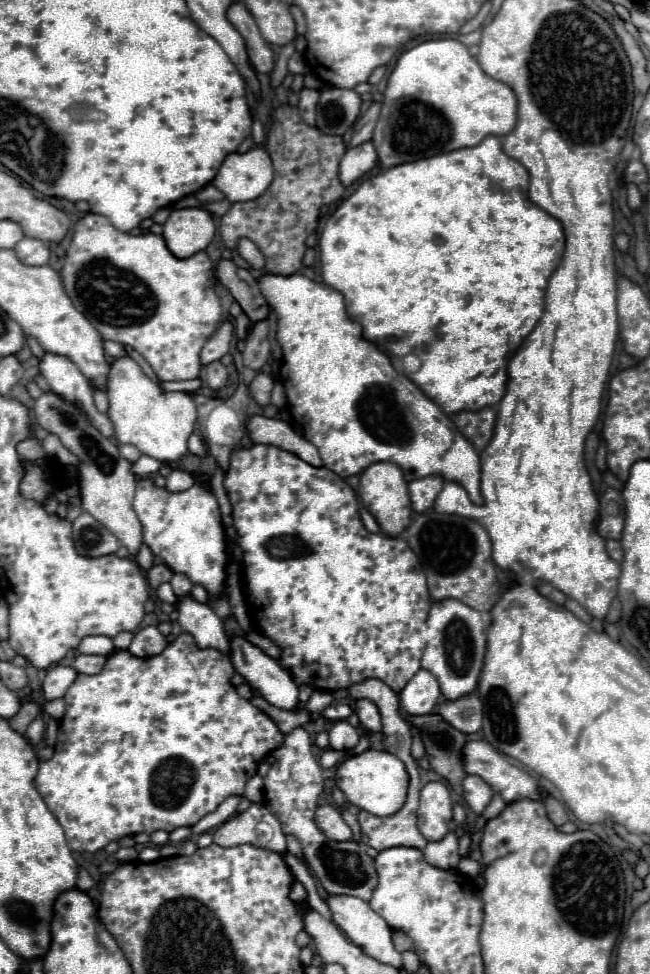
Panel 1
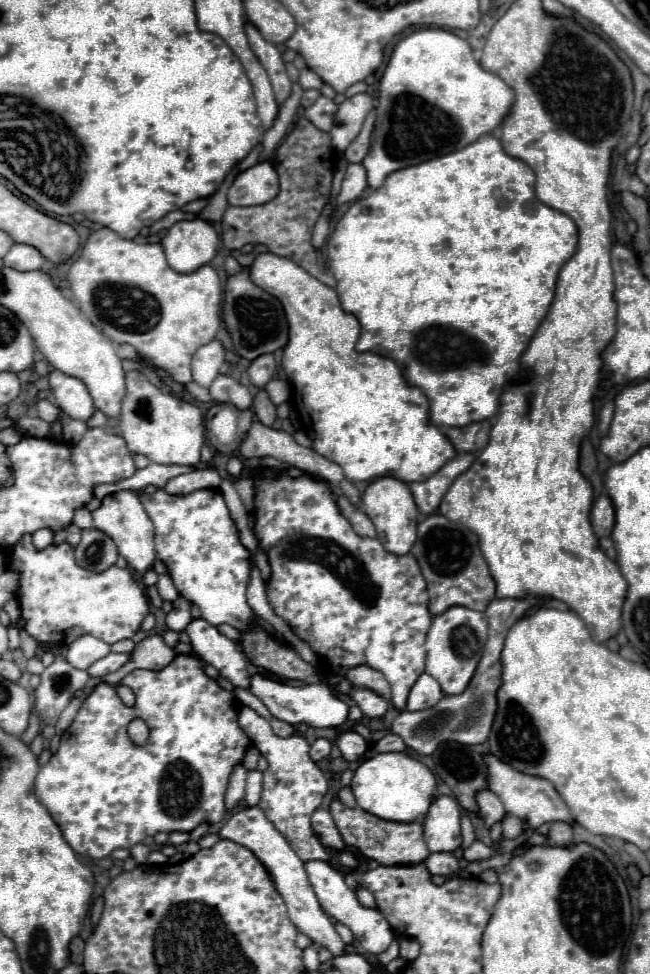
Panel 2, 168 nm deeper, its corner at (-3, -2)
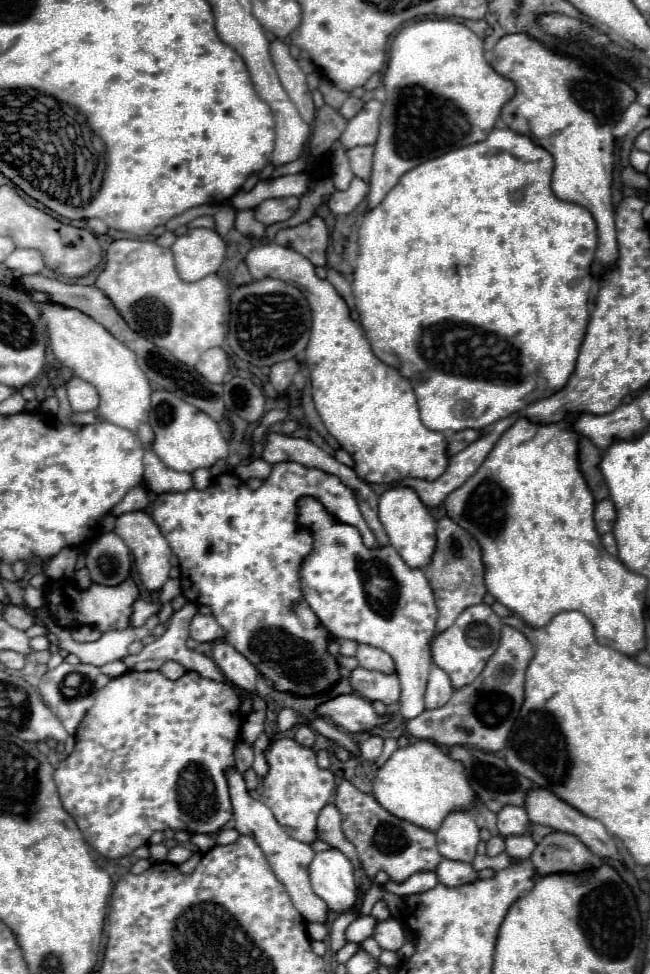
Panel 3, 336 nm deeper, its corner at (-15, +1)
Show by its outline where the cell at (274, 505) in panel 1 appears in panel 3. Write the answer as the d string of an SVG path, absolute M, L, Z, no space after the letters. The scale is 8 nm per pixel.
M312 497L300 499L298 513L300 523L310 527L316 537L314 551L306 557L300 571L304 599L334 637L388 651L402 683L400 715L406 721L414 719L426 711L424 691L432 667L430 639L436 627L436 605L428 579L422 569L406 567L392 545L382 549L364 547L358 529L332 519L320 501Z

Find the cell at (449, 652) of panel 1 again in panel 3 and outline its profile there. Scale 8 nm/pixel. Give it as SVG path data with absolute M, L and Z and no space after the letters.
M480 603L480 605L472 605L466 611L462 611L462 615L456 619L456 623L434 639L432 661L434 661L434 665L438 665L442 671L448 673L454 689L460 689L460 687L472 683L480 675L486 661L498 647L500 629L502 629L502 621L492 613L490 605Z

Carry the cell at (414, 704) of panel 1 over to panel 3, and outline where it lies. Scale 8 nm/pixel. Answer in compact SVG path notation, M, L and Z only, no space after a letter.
M432 667L430 677L428 677L428 689L426 689L426 709L436 709L442 707L444 703L448 703L448 699L452 697L454 689L452 683L448 679L448 675L440 669L440 667Z

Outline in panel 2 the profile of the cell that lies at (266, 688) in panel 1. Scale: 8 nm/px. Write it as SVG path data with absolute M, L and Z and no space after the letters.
M256 674L252 676L250 692L264 702L264 706L270 710L272 716L276 716L278 720L290 722L290 724L306 722L312 728L334 728L334 726L344 724L348 718L348 704L336 698L330 692L330 688L320 682L310 684L310 686L292 686L282 680L272 680L266 674Z

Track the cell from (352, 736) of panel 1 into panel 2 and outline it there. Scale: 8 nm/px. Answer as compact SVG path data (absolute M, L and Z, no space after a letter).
M348 730L348 732L342 732L338 738L336 738L336 746L338 750L342 752L342 756L350 762L354 760L360 760L368 748L368 742L354 730Z

